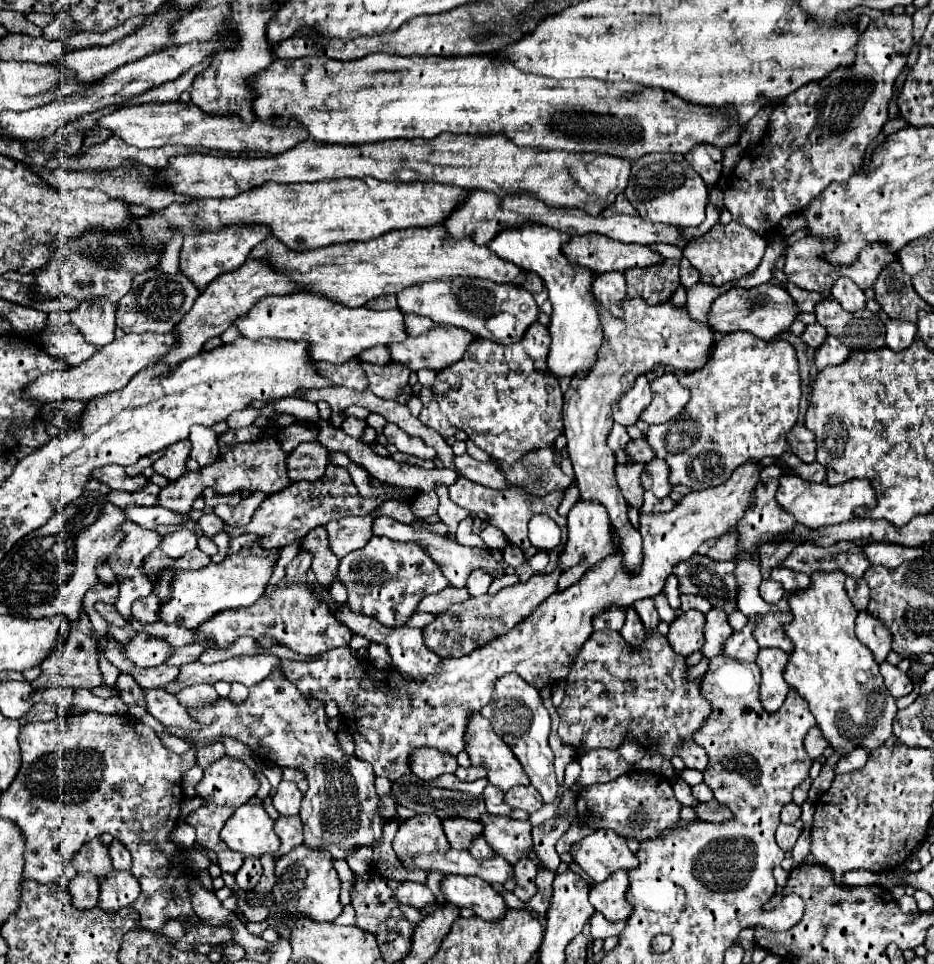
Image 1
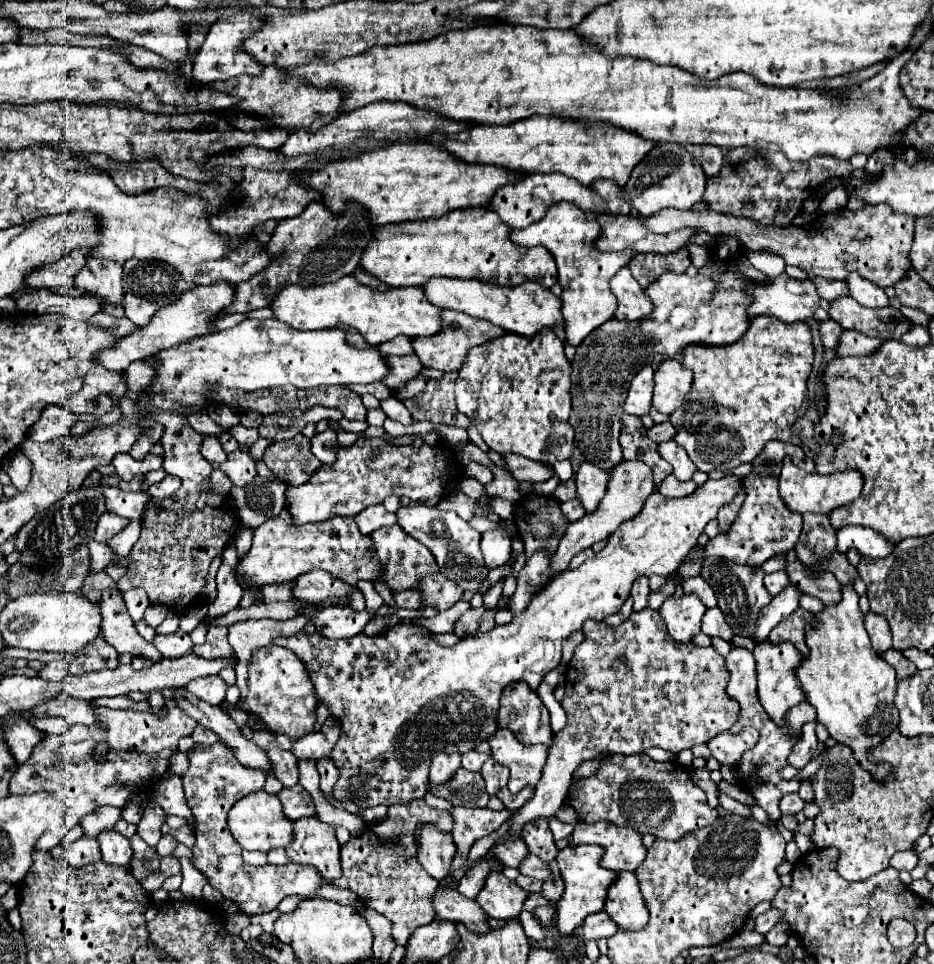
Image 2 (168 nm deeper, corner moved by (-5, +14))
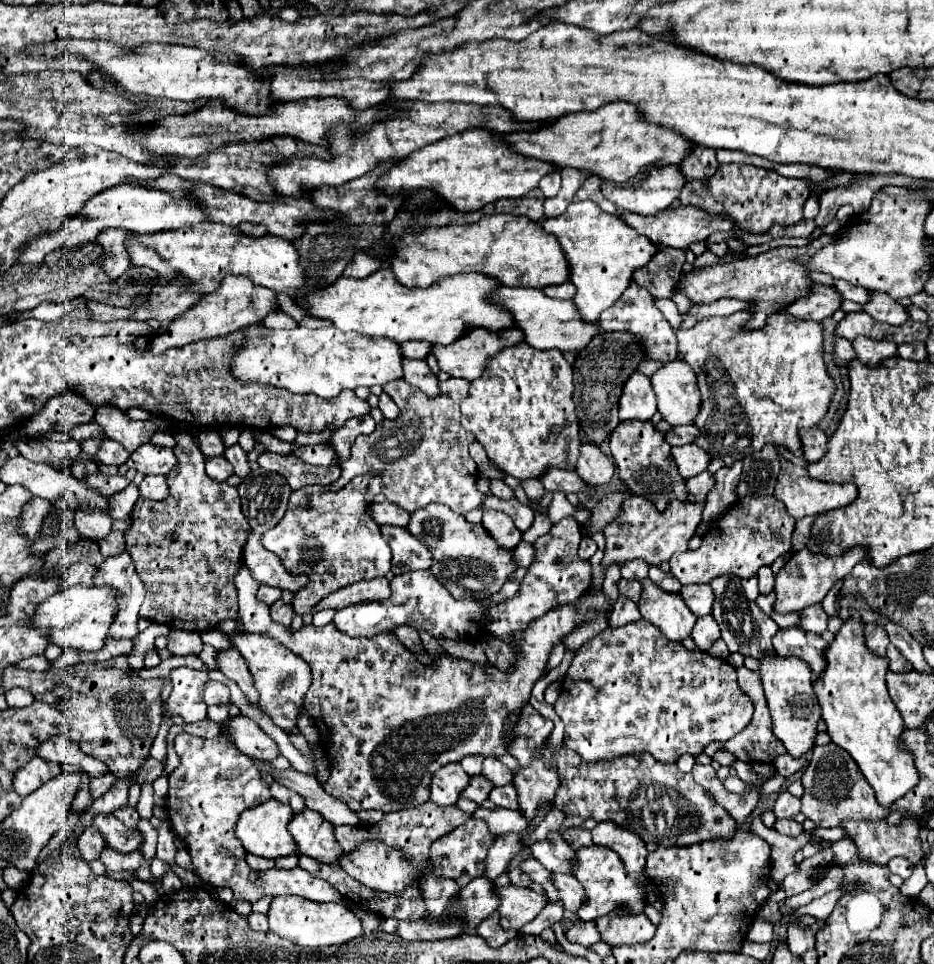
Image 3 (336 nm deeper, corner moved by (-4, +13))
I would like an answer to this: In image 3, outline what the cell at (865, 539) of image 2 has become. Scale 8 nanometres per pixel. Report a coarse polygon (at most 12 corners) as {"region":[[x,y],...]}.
{"region":[[806,548],[776,574],[774,610],[822,602],[866,550],[812,556]]}

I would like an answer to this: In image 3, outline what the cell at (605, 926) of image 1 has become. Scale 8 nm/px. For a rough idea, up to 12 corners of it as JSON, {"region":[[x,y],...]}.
{"region":[[574,922],[564,932],[568,942],[592,946],[598,942],[594,922]]}

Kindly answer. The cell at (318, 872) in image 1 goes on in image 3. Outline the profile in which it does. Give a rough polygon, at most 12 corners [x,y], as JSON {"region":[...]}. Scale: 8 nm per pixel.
{"region":[[304,808],[288,824],[298,850],[320,862],[342,846],[318,812]]}

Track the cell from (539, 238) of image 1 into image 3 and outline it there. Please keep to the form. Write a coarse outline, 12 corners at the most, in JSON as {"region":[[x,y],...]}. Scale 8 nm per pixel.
{"region":[[572,202],[546,218],[574,304],[598,322],[658,252],[620,214]]}

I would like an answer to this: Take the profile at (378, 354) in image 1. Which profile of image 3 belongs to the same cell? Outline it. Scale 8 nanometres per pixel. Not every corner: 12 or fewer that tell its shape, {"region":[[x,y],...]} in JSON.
{"region":[[404,342],[406,358],[424,360],[434,346],[430,342]]}

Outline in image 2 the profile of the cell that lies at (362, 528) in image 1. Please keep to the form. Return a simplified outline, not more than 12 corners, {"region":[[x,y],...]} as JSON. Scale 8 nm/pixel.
{"region":[[383,505],[367,507],[353,517],[363,535],[393,525],[395,513]]}

